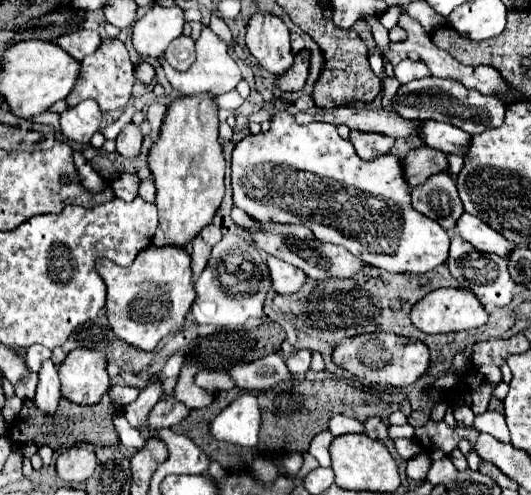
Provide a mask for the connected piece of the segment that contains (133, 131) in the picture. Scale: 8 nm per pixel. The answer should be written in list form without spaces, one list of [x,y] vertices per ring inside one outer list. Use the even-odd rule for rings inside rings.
[[[128,122],[126,128],[116,138],[116,152],[124,158],[134,158],[140,154],[140,146],[142,146],[140,126],[134,122]]]

